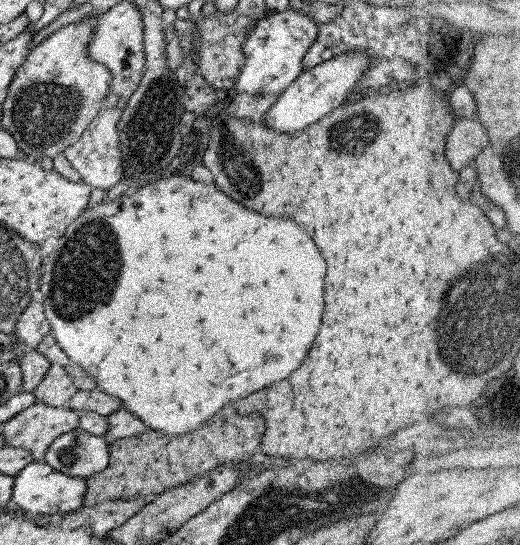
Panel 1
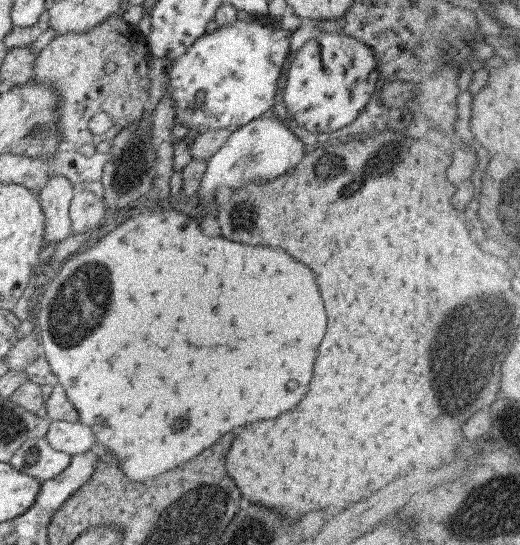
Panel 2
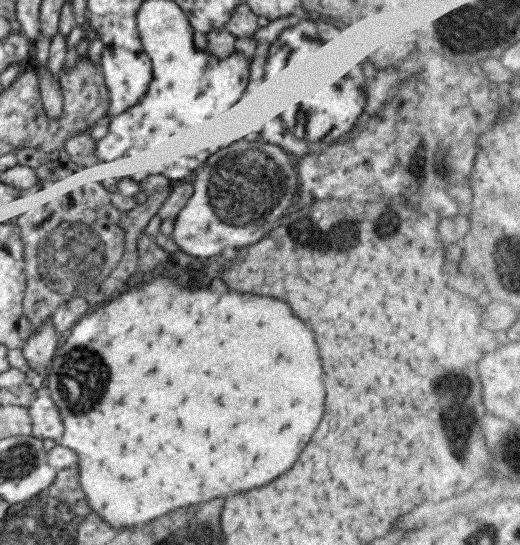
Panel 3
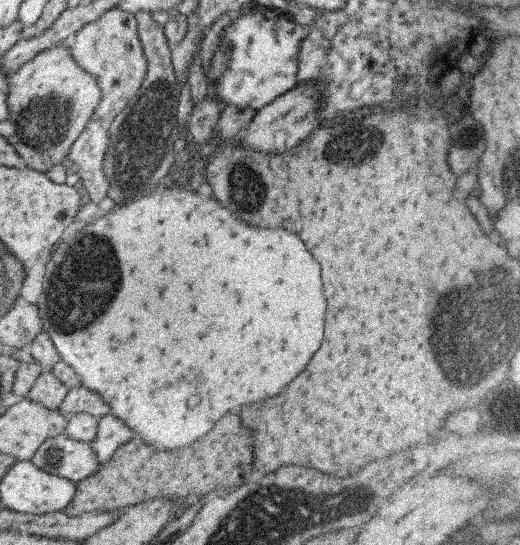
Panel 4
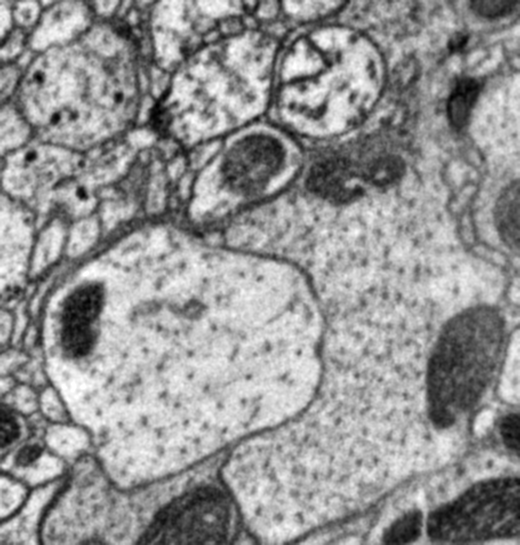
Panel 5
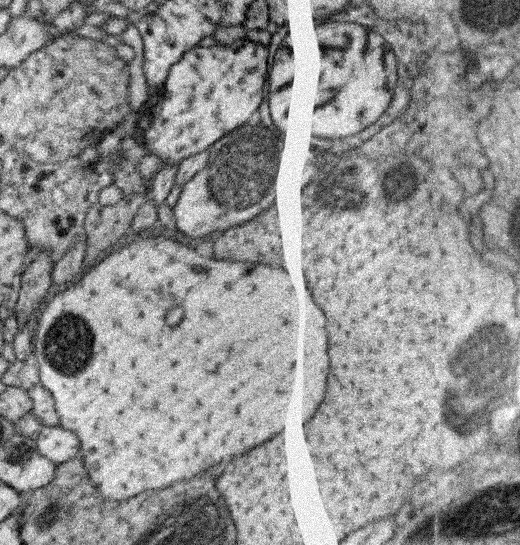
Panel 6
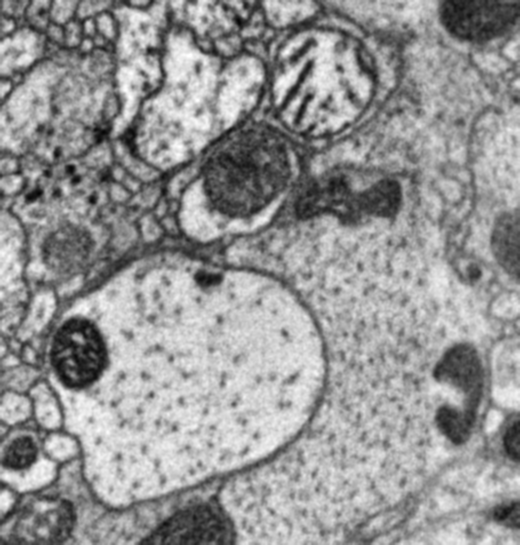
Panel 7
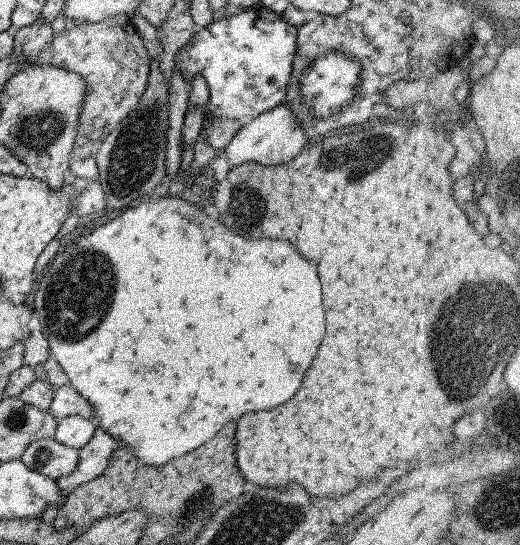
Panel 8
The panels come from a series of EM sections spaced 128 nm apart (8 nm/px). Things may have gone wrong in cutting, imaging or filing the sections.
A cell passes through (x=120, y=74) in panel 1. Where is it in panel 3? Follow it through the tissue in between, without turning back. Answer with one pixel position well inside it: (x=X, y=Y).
(x=16, y=120)

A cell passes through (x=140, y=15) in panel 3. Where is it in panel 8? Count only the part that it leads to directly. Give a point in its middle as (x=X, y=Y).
(x=247, y=59)

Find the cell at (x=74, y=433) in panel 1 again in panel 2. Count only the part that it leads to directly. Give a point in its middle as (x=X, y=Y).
(x=36, y=458)

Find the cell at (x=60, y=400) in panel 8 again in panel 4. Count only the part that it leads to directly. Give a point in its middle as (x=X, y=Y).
(x=81, y=400)

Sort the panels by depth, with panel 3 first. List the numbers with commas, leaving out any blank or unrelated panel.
3, 7, 6, 5, 2, 8, 4, 1

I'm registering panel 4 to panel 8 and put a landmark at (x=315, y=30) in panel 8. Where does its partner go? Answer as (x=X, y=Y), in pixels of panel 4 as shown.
(x=315, y=30)

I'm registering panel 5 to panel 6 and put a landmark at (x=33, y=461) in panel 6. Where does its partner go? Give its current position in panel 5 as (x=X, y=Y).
(x=38, y=461)

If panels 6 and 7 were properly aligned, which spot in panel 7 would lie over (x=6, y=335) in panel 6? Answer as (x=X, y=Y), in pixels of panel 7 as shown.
(x=13, y=334)

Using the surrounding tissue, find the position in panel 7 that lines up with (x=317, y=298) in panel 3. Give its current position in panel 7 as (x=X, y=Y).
(x=312, y=288)

